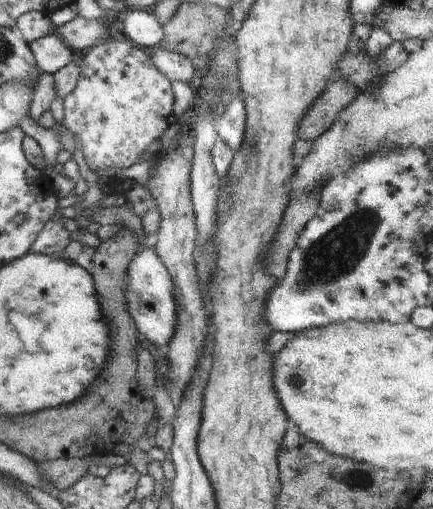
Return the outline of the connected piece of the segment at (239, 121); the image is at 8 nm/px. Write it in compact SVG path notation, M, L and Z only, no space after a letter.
M234 98L218 118L217 124L219 137L228 143L233 152L242 144L245 124L246 108L243 99Z

